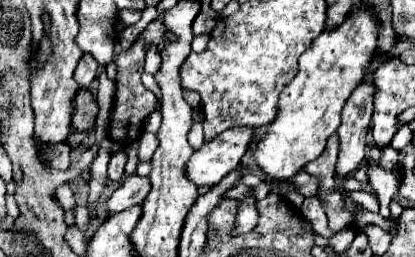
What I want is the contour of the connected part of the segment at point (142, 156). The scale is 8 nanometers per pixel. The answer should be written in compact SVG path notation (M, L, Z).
M143 132L141 140L139 140L139 150L137 150L137 158L139 162L147 162L151 160L153 152L157 150L159 142L157 142L157 136L155 134L149 134L149 132Z

